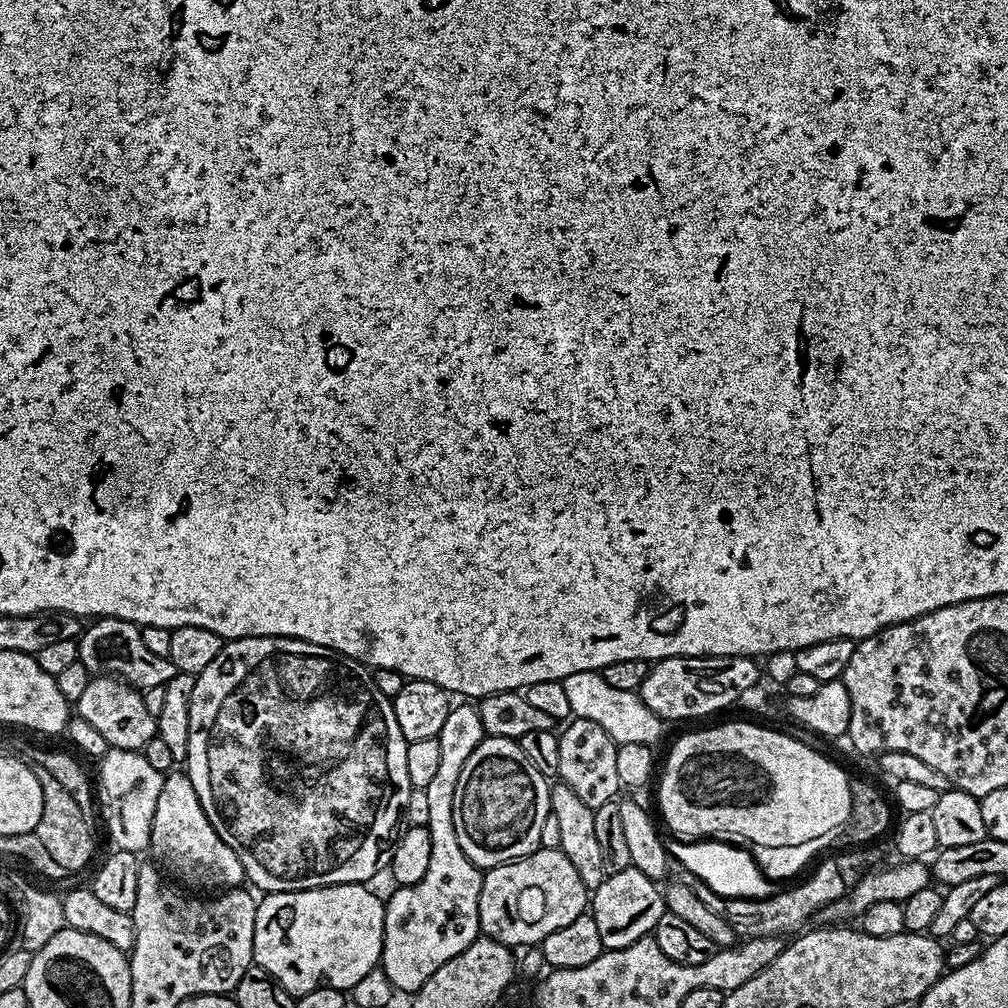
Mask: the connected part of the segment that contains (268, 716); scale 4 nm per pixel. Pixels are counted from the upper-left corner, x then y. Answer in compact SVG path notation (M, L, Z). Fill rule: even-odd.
M247 636L241 640L229 640L224 643L222 650L218 650L218 658L214 658L214 662L210 662L210 666L206 666L206 670L199 672L195 678L194 694L190 698L190 742L188 743L186 771L190 782L194 782L194 790L198 794L198 802L202 802L202 810L206 814L206 818L210 818L210 826L214 826L218 838L222 838L222 842L226 842L226 846L230 846L230 850L234 850L234 854L238 854L238 862L242 862L247 883L249 885L252 883L253 889L261 888L261 893L267 894L269 892L301 892L311 888L329 888L332 884L364 884L371 876L378 875L383 868L385 871L391 865L392 849L398 839L396 823L402 820L402 813L405 811L413 789L410 774L406 774L406 750L409 741L404 739L402 730L398 726L398 718L392 709L390 697L382 694L382 690L378 690L378 686L374 686L374 678L368 665L349 656L343 656L340 652L335 652L333 648L318 646L314 642L305 640L294 640L291 636Z

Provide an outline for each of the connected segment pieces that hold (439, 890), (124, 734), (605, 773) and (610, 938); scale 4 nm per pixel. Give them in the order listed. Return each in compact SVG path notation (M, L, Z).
M460 702L460 705L449 707L446 722L442 722L442 730L438 737L442 746L442 755L438 761L438 770L425 790L427 801L430 804L430 818L427 822L428 833L432 835L432 849L430 850L430 870L426 870L426 878L422 882L405 884L397 887L392 897L384 900L384 937L380 951L379 967L383 968L386 978L397 993L408 992L415 994L424 985L426 978L438 970L450 958L462 954L470 942L481 935L478 922L478 898L484 881L481 869L458 846L458 834L454 830L454 794L458 786L458 774L462 774L462 766L466 766L466 758L474 754L476 747L485 738L479 707L472 702Z
M95 676L87 684L85 693L75 701L74 706L77 715L90 723L90 726L94 726L111 747L141 751L145 743L158 734L156 717L162 714L164 699L166 699L164 686L150 687L142 693L132 685L124 683L120 677Z
M572 718L563 728L564 732L559 733L558 742L559 779L593 810L603 804L613 803L617 799L616 792L621 791L618 769L614 767L614 761L618 759L617 744L610 738L610 734L606 734L606 730L602 730L602 726L589 720Z
M633 867L618 870L618 874L605 875L604 881L590 896L590 915L598 925L598 934L605 950L634 946L634 942L643 936L655 933L658 918L662 918L665 910L664 893L657 881L646 878L642 870Z

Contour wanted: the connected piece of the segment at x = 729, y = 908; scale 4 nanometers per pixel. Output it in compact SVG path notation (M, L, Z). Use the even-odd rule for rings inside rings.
M821 859L799 882L785 887L772 896L763 898L718 898L716 889L704 882L697 883L695 890L698 898L702 898L702 902L706 902L708 908L720 913L721 916L731 921L733 925L756 924L754 932L757 936L783 937L785 935L784 932L793 931L792 933L795 933L797 930L803 929L805 927L803 924L815 912L816 915L823 913L827 904L835 904L845 899L846 881L842 870L838 870L835 859L823 860Z

